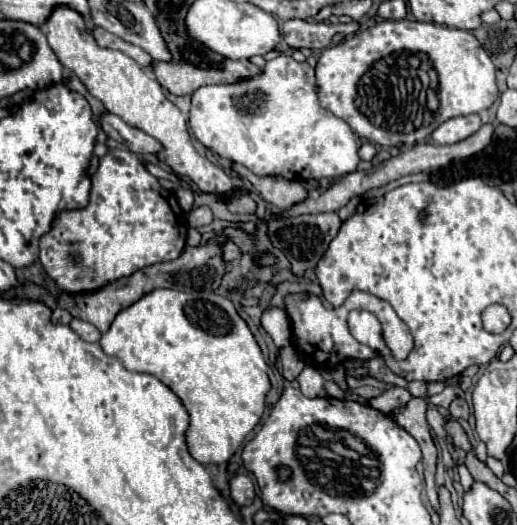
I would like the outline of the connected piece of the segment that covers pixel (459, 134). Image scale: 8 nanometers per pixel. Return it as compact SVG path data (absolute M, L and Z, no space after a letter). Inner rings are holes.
M470 114L470 116L458 116L458 118L450 118L446 122L442 122L434 132L432 132L432 140L436 144L456 144L468 136L472 136L474 132L478 132L482 126L482 118L478 114Z

